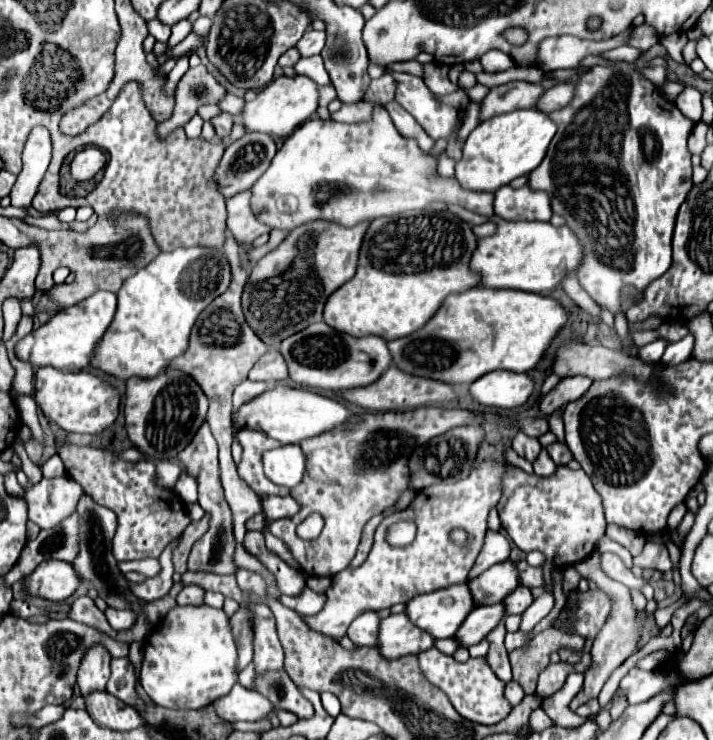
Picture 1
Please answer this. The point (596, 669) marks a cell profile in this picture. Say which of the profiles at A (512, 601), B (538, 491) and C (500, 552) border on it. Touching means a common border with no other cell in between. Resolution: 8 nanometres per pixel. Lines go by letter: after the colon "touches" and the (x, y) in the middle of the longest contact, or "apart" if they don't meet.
A: apart
B: touches (585, 558)
C: apart

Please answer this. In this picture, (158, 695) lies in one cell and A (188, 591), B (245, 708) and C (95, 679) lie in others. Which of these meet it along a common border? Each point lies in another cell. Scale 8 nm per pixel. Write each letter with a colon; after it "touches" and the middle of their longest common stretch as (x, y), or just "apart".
A: touches (190, 604)
B: touches (225, 694)
C: apart

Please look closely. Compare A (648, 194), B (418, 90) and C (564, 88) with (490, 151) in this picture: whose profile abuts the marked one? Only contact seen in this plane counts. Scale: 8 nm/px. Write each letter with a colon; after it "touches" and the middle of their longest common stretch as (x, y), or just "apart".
A: touches (549, 143)
B: touches (462, 152)
C: touches (542, 111)

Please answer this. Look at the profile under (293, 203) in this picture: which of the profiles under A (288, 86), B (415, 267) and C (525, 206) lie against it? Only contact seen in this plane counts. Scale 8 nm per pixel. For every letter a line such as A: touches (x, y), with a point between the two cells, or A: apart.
A: touches (299, 125)
B: touches (401, 213)
C: touches (492, 204)

